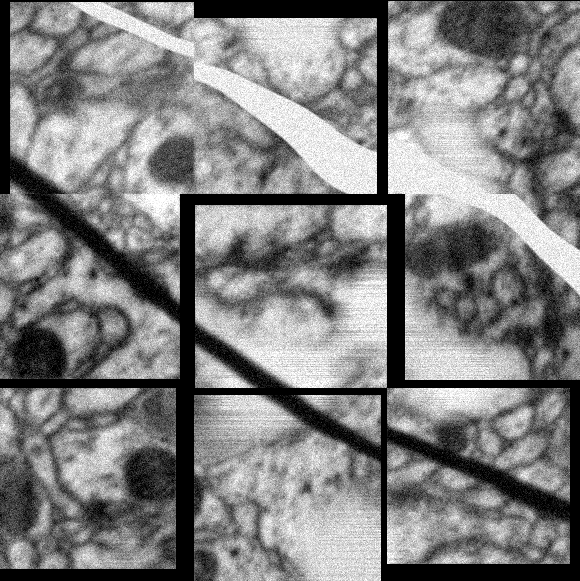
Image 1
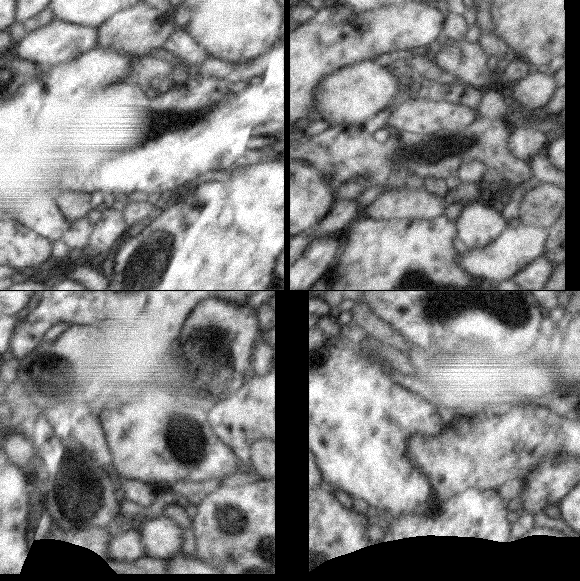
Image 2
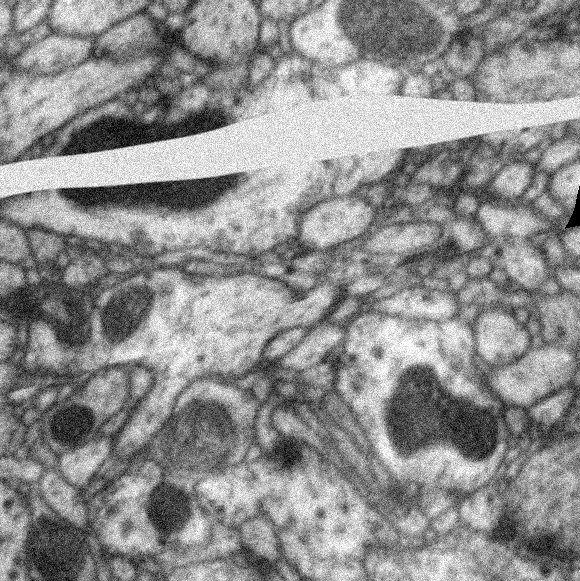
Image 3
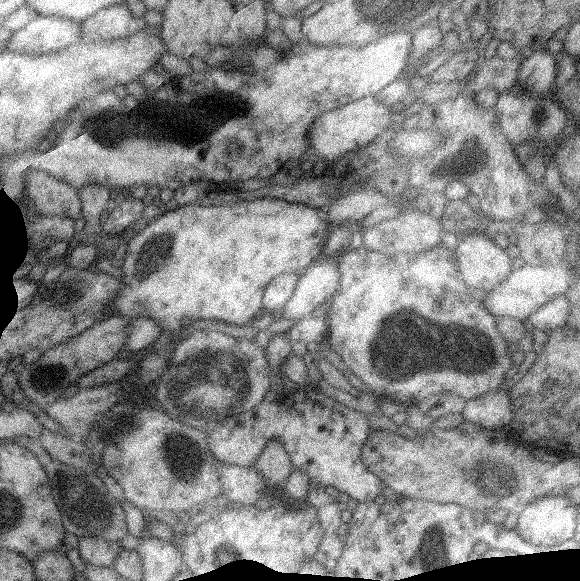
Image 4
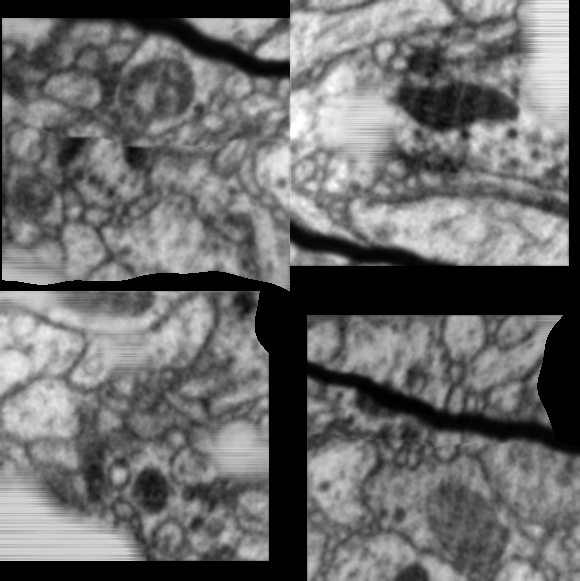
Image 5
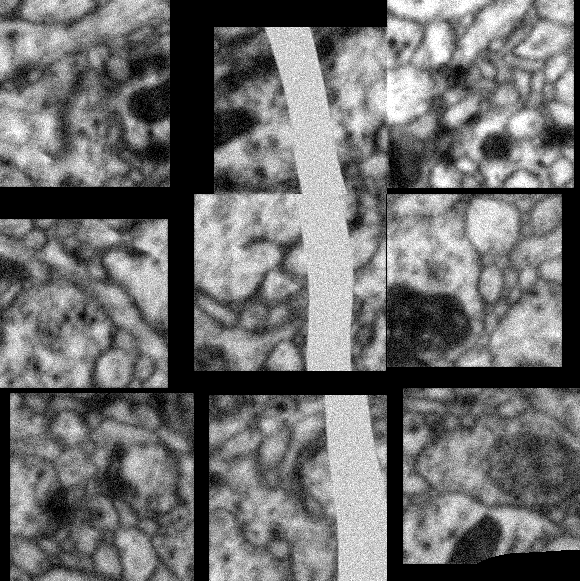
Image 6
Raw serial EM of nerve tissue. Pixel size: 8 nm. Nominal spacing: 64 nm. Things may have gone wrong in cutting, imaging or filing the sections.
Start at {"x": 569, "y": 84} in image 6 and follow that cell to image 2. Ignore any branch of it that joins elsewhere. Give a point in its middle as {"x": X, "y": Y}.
{"x": 533, "y": 92}

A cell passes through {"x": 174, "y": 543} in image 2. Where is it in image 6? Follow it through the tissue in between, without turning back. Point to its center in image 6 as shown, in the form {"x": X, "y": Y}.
{"x": 139, "y": 558}

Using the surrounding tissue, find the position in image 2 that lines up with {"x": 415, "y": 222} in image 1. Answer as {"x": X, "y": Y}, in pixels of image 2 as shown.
{"x": 385, "y": 126}

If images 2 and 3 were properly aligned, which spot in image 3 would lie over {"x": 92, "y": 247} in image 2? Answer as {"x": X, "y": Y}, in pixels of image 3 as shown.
{"x": 68, "y": 286}

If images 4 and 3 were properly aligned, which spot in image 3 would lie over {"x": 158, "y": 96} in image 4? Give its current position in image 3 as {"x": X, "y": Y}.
{"x": 145, "y": 118}

